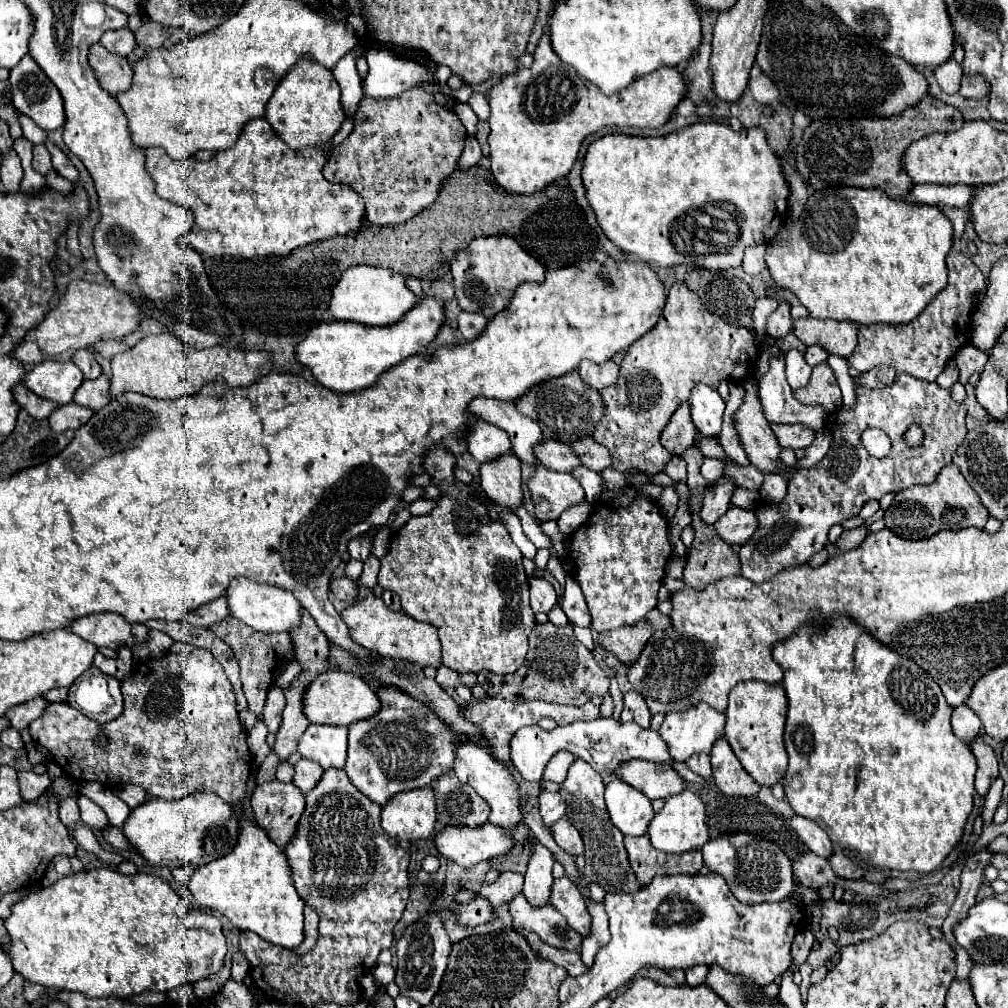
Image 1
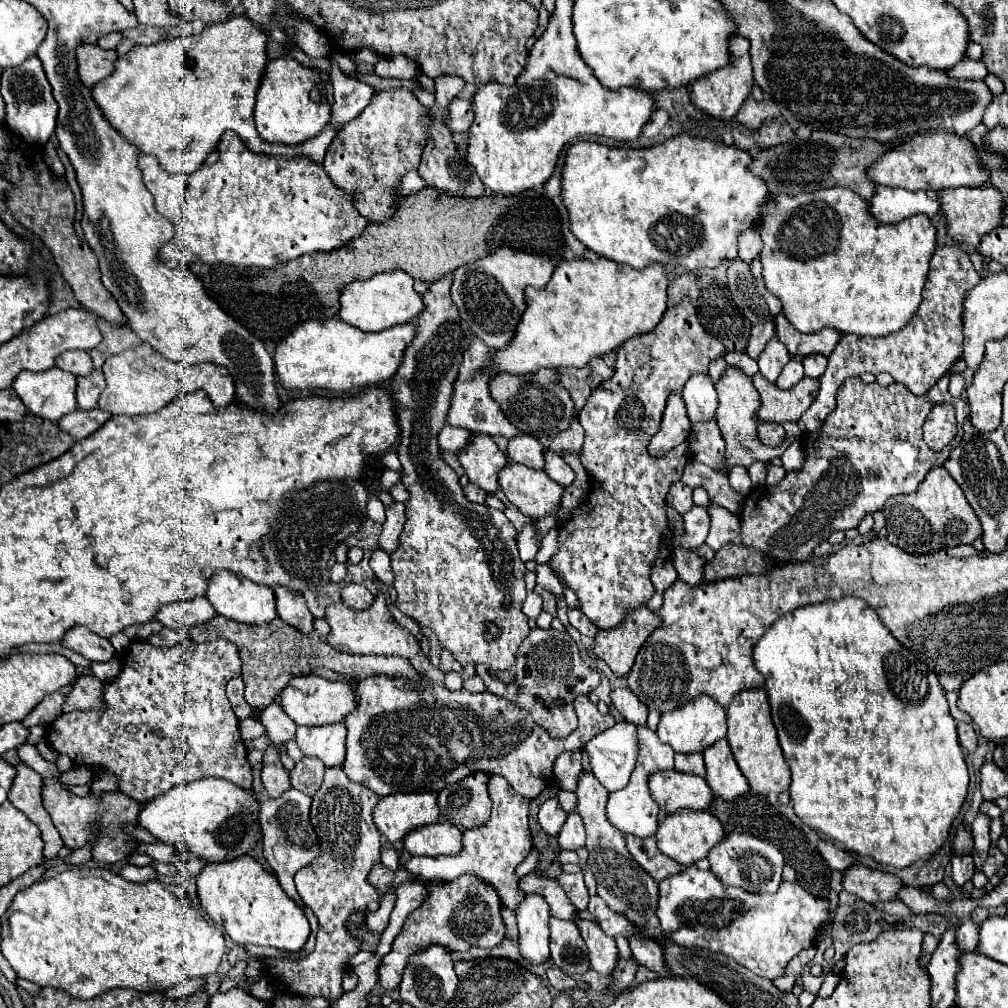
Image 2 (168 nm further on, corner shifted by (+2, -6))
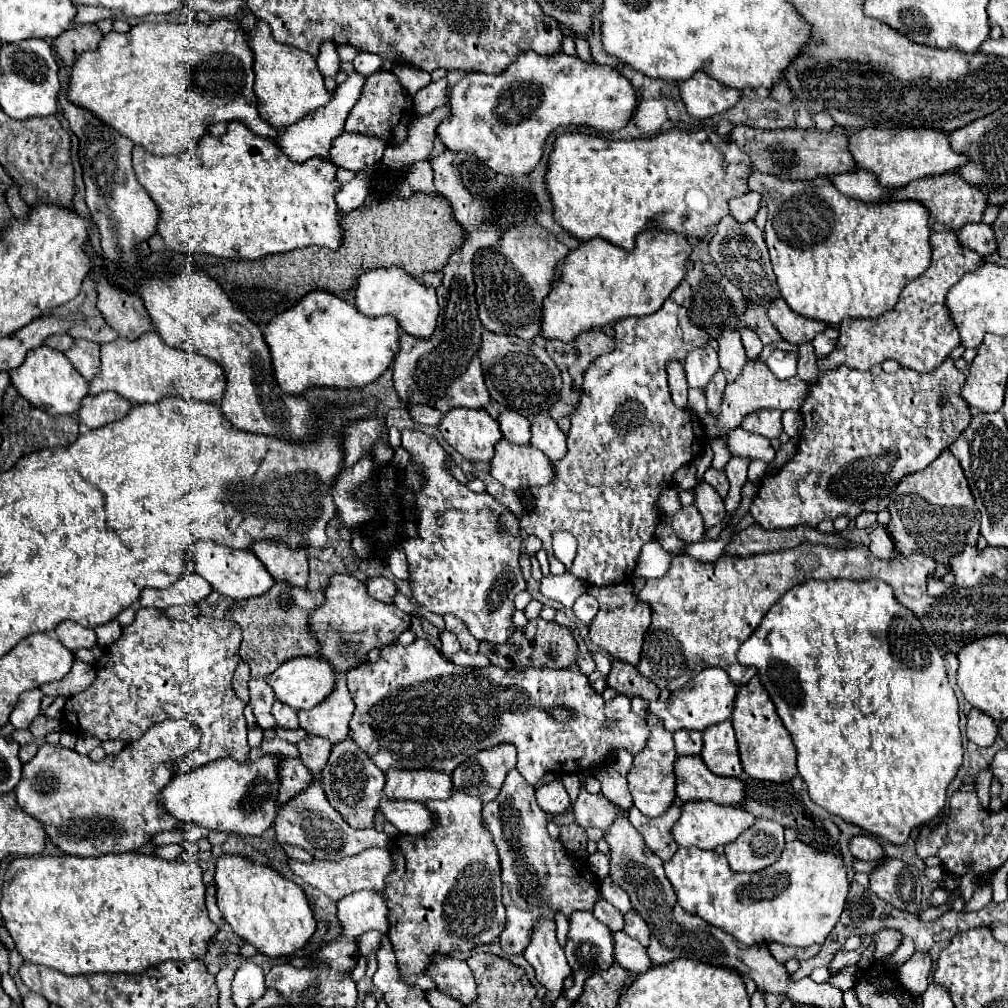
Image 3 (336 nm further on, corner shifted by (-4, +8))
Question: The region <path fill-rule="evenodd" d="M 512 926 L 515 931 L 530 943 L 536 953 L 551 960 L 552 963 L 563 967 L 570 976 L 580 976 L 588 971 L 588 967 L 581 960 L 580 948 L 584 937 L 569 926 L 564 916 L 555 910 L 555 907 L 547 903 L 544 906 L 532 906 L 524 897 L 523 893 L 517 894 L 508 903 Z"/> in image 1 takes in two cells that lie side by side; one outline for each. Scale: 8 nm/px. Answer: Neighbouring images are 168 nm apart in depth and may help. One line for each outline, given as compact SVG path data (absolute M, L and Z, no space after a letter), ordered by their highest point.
M519 893L508 905L515 931L532 931L548 946L580 953L584 937L571 928L564 916L550 903L532 906L524 894Z
M520 931L520 934L526 938L532 949L536 950L536 953L551 960L552 963L563 967L563 969L567 970L568 975L580 976L580 974L588 971L589 968L581 960L580 953L548 946L536 934L532 934L532 931Z

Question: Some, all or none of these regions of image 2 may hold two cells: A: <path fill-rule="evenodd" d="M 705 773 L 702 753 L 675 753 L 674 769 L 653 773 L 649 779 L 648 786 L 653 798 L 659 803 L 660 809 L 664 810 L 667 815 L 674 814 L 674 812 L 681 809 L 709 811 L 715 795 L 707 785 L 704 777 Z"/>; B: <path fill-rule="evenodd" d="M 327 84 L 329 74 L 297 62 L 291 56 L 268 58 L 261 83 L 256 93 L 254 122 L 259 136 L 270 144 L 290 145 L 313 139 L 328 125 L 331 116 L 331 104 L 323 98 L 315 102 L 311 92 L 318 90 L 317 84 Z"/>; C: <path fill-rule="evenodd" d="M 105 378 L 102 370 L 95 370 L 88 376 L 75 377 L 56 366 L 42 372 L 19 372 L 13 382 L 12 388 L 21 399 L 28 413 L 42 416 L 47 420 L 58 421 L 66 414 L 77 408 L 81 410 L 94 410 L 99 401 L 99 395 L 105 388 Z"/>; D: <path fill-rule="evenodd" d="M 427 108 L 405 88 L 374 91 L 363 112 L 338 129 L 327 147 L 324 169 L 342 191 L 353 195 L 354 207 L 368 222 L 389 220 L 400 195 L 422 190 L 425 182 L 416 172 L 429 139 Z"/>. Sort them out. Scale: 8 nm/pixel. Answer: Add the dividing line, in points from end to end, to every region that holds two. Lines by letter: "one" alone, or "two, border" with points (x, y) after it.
A: two, border (673, 769), (688, 773), (703, 777)
B: one
C: two, border (76, 377), (75, 399), (78, 407)
D: two, border (415, 171), (408, 171), (397, 182), (394, 190), (399, 195)

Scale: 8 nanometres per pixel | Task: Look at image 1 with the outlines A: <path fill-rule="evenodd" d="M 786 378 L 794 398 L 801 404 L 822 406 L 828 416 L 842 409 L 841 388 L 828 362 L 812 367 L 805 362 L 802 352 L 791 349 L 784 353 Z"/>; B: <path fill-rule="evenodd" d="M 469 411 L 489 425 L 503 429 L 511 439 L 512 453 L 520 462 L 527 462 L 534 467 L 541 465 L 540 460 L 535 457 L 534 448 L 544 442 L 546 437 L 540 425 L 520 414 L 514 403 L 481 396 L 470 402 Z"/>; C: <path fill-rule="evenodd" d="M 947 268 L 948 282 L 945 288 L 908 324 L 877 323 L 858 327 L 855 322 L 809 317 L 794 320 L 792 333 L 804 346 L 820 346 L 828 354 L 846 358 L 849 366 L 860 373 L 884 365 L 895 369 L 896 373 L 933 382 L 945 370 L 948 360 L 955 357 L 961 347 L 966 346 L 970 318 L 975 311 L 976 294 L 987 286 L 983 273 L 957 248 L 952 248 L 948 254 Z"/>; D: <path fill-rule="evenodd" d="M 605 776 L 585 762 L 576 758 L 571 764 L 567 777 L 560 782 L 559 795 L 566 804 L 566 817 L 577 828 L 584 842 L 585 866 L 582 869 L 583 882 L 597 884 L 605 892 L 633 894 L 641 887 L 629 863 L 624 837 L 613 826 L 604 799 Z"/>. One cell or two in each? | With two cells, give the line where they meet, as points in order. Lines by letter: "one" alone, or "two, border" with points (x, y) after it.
A: two, border (812, 367), (807, 384), (793, 391)
B: one
C: two, border (859, 327), (854, 350), (848, 359)
D: one

